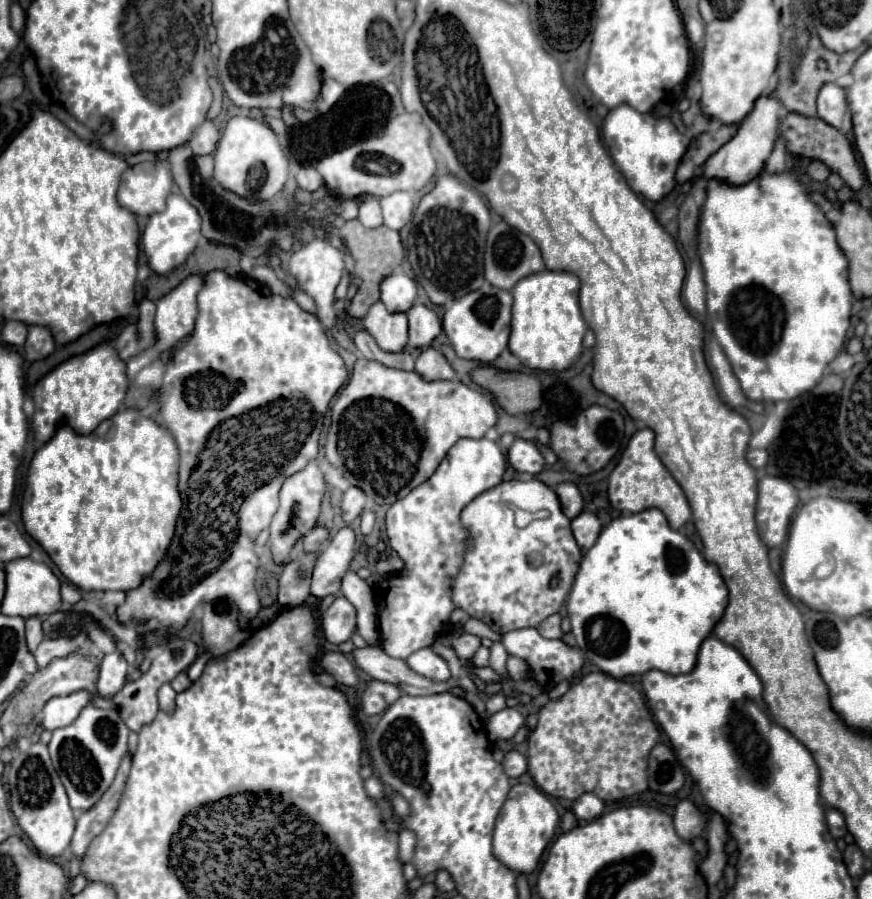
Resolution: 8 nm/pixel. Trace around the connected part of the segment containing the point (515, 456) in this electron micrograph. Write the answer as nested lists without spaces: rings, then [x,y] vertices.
[[[516,439],[512,447],[508,449],[508,461],[518,473],[530,473],[538,475],[544,467],[544,457],[536,443],[526,439]]]

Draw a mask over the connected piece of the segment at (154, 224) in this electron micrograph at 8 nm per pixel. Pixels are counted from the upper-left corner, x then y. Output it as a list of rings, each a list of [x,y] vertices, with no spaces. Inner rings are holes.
[[[172,193],[168,197],[166,209],[162,213],[154,213],[148,219],[148,225],[142,233],[142,251],[146,253],[148,265],[152,267],[152,271],[164,275],[164,273],[170,273],[174,267],[178,267],[192,255],[200,237],[202,237],[200,213],[196,213],[196,209],[192,209],[192,205],[188,205],[188,201],[184,201],[182,193]]]

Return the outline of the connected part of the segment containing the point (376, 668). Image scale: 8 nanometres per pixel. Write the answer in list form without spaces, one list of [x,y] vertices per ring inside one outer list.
[[[366,645],[366,647],[354,647],[352,651],[354,661],[360,669],[364,669],[370,677],[392,683],[400,687],[408,695],[434,695],[434,693],[446,693],[448,689],[456,687],[458,681],[450,679],[446,683],[436,683],[426,677],[416,675],[402,659],[388,657],[382,647]]]

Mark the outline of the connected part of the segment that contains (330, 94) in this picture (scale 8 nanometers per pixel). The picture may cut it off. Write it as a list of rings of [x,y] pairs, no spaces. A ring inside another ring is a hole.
[[[324,79],[322,81],[322,99],[330,107],[344,95],[344,91],[346,91],[346,87],[340,85],[338,81],[332,81],[332,79]]]

